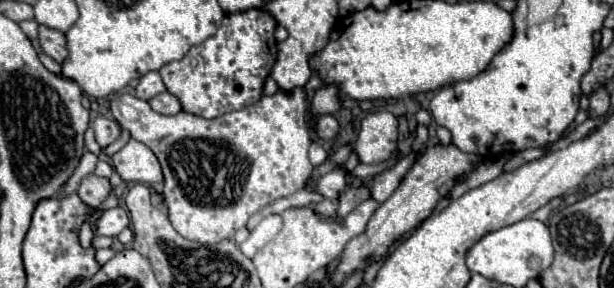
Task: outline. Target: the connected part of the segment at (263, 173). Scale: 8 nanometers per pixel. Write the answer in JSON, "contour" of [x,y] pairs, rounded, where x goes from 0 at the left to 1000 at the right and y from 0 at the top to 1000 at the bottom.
{"contour":[[[454,309],[448,330],[428,330],[419,358],[412,358],[409,372],[399,372],[393,385],[379,385],[379,392],[366,392],[360,406],[350,406],[350,413],[331,413],[331,406],[321,406],[321,399],[311,399],[311,392],[301,392],[295,385],[292,399],[282,399],[282,406],[272,406],[272,399],[259,399],[246,378],[246,365],[233,344],[223,344],[220,330],[213,323],[197,323],[191,330],[184,351],[181,351],[181,392],[184,406],[191,413],[191,427],[204,448],[213,455],[213,476],[236,497],[259,552],[262,580],[265,580],[265,608],[269,608],[269,642],[265,642],[265,684],[269,684],[269,705],[275,719],[275,760],[279,760],[279,781],[285,788],[285,802],[292,816],[298,816],[301,830],[308,837],[321,837],[321,844],[357,844],[363,830],[379,830],[383,802],[399,788],[402,760],[419,740],[422,726],[428,726],[432,712],[438,712],[441,698],[454,691],[454,684],[471,684],[477,677],[480,663],[487,663],[493,649],[493,635],[503,622],[507,594],[510,594],[510,573],[500,545],[500,524],[503,524],[503,503],[507,503],[507,476],[503,476],[503,448],[500,448],[500,330],[497,330],[497,309],[474,309],[474,316],[461,316]]]}

